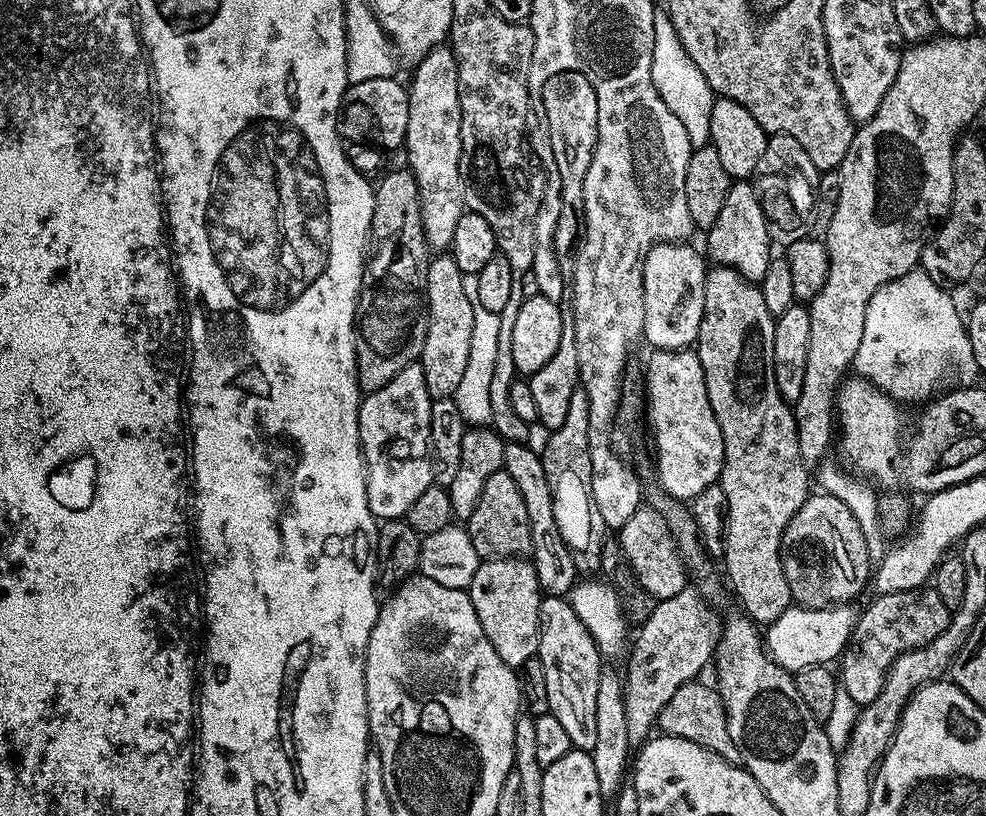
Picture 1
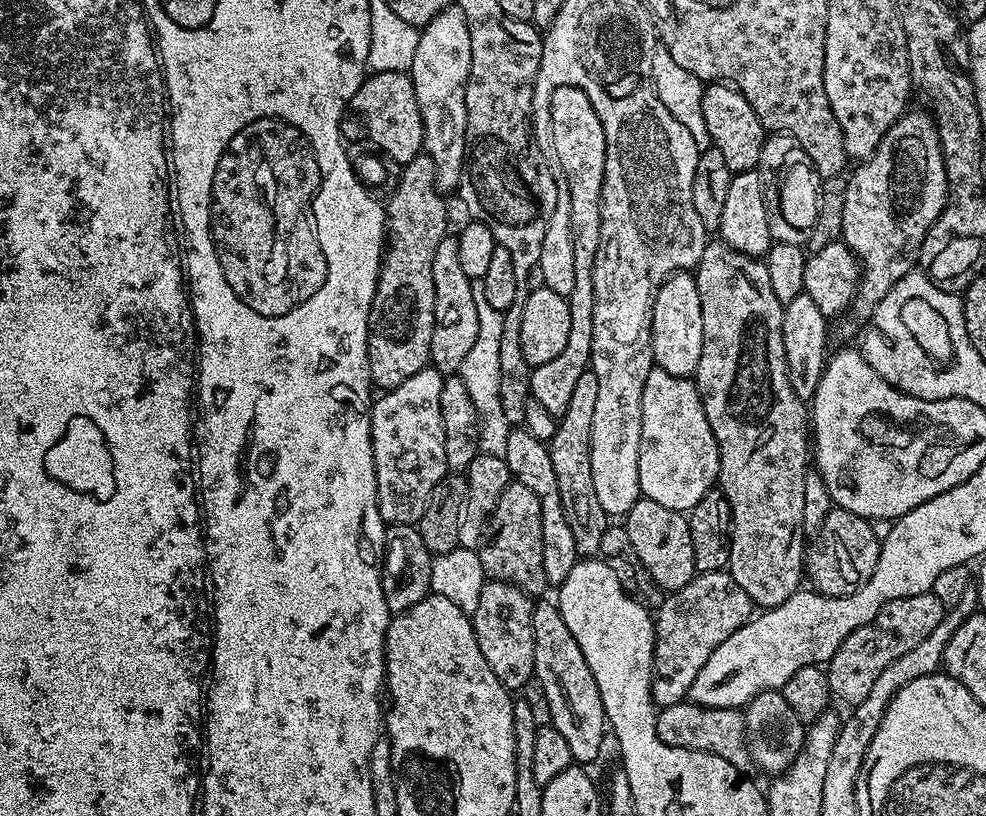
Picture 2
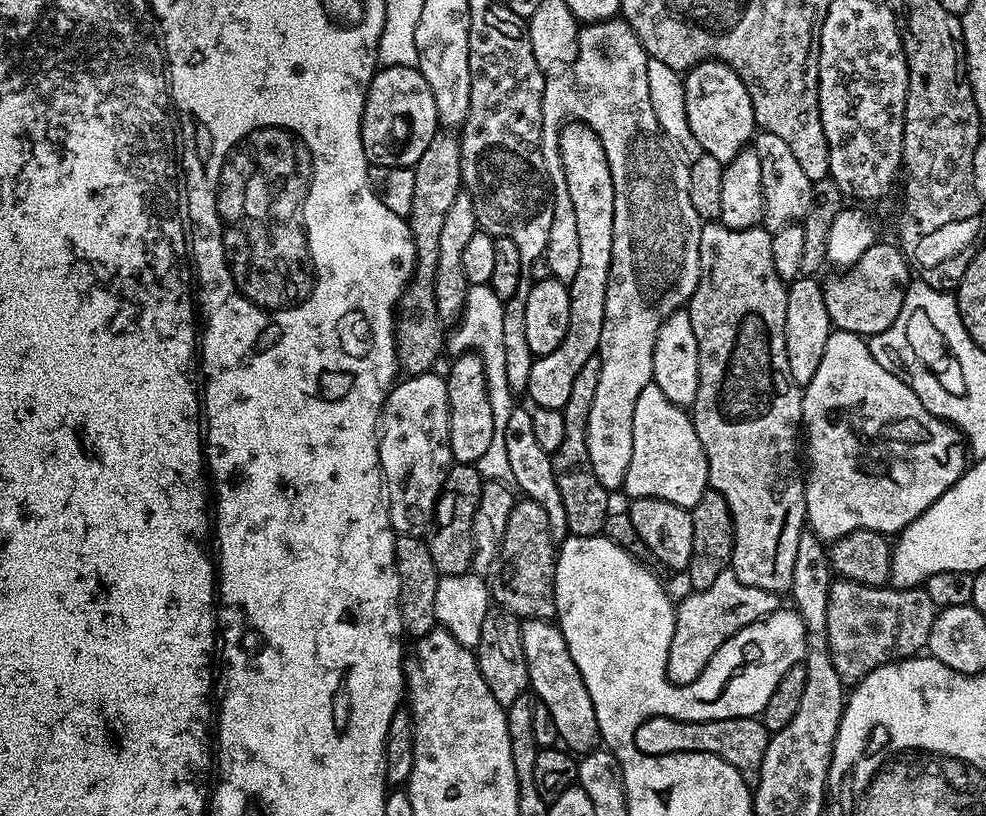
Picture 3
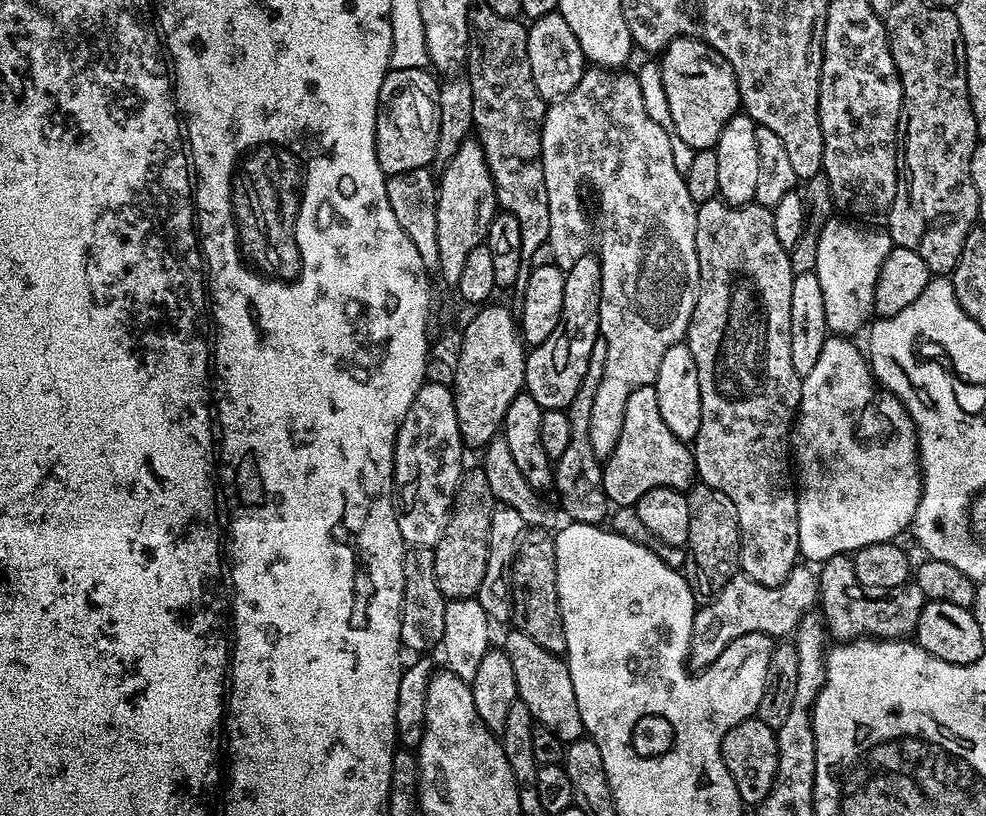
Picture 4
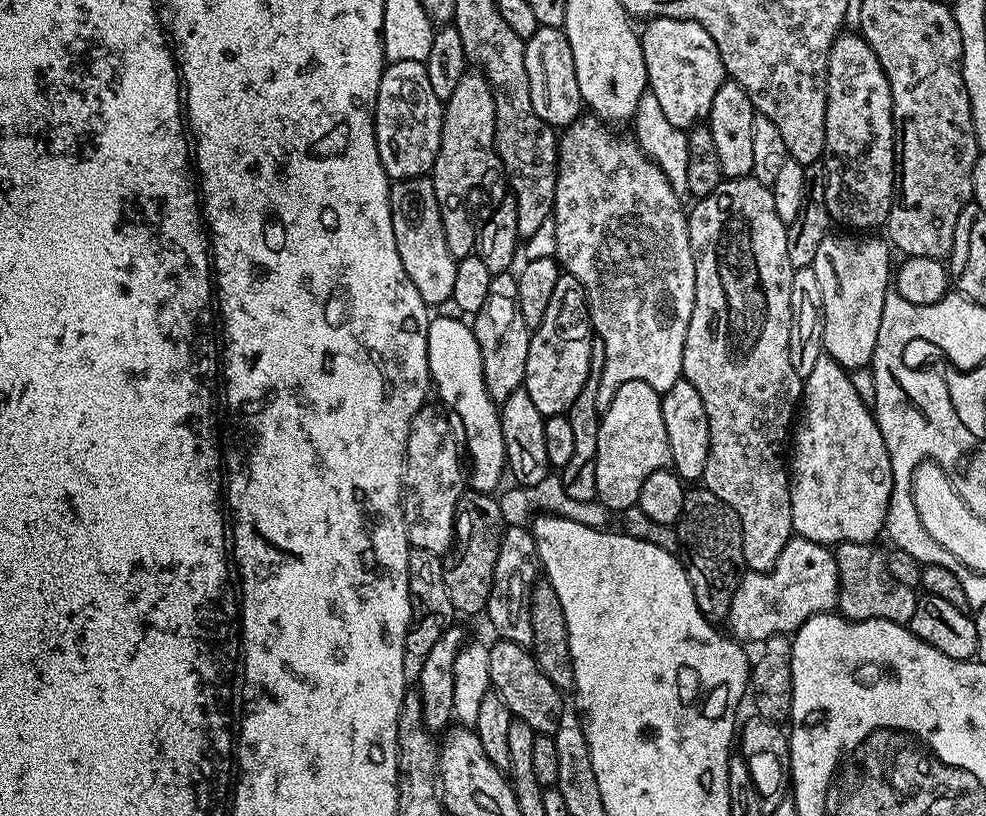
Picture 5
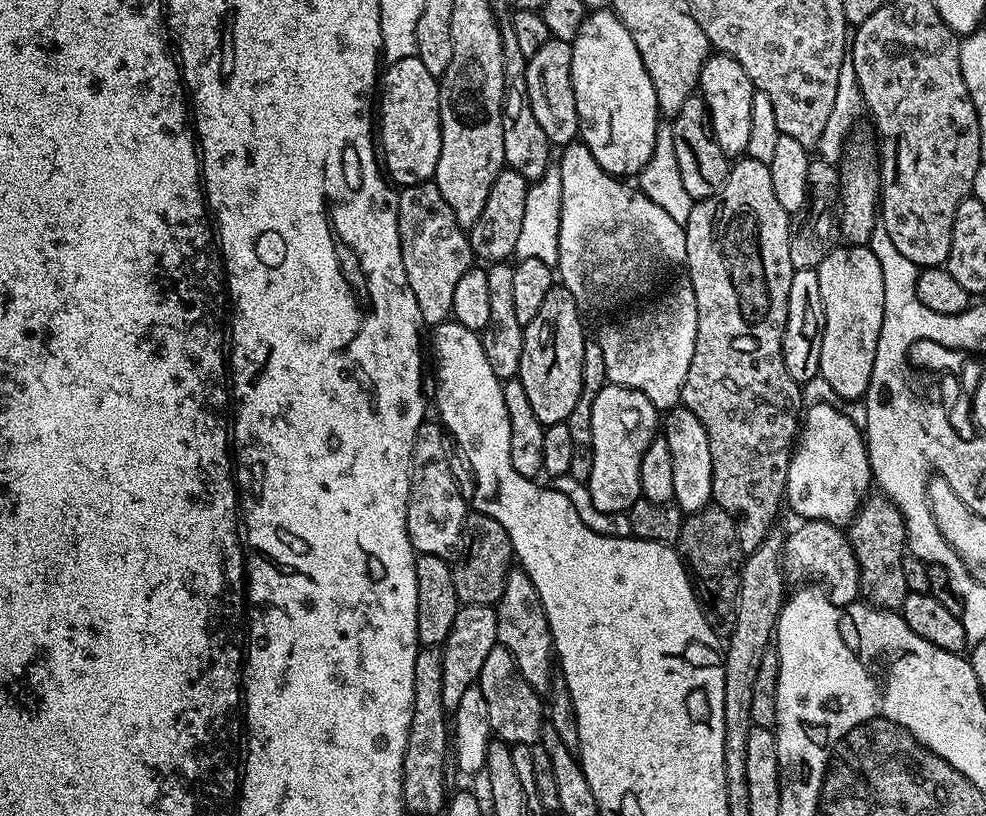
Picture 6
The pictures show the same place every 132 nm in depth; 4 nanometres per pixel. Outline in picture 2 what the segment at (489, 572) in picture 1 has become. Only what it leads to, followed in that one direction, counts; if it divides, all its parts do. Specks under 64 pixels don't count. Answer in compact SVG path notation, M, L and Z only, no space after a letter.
M488 580L478 598L476 609L470 613L472 629L476 632L478 650L482 650L482 658L486 658L486 662L490 666L490 670L494 670L498 682L502 682L502 686L509 690L523 689L524 685L533 679L536 670L534 666L534 630L532 629L533 607L533 601L527 592L501 580Z

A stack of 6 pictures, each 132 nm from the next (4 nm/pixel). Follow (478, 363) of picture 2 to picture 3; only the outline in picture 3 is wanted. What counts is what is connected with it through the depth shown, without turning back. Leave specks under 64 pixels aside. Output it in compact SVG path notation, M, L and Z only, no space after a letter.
M469 285L466 302L464 303L463 324L472 332L475 353L482 358L483 373L486 374L487 392L490 394L491 413L494 417L495 436L490 442L489 449L482 454L476 463L481 479L491 483L511 485L510 458L506 455L506 427L510 418L510 410L516 406L516 398L510 390L506 369L505 330L508 327L505 303L494 294L491 285Z

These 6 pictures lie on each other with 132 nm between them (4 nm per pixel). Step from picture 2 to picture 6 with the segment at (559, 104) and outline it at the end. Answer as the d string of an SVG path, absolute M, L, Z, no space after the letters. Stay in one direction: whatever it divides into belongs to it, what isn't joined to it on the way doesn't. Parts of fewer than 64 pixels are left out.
M556 282L546 294L538 314L534 314L531 322L524 325L524 345L518 378L522 382L522 390L526 390L526 395L530 398L530 407L534 409L538 422L546 426L565 423L570 410L574 410L575 404L578 403L578 394L582 394L582 354L586 333L580 315L582 309L577 304L574 294L570 294L570 290L566 290L563 284Z

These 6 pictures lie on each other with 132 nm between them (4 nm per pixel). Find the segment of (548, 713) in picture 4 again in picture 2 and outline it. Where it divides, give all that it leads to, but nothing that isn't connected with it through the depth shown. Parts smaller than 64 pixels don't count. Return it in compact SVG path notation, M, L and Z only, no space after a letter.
M541 599L532 609L534 630L534 676L546 690L552 715L551 727L566 737L573 761L580 766L589 766L601 759L600 747L606 731L602 694L598 694L598 682L578 646L566 618L562 618L559 607Z

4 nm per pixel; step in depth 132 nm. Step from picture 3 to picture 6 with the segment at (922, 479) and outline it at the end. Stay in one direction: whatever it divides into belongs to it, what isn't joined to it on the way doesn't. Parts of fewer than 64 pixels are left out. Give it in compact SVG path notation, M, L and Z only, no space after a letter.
M816 404L809 412L807 409L794 441L784 487L786 504L800 515L799 519L847 525L856 517L856 511L873 484L868 446L861 425L857 421L855 424L832 404Z

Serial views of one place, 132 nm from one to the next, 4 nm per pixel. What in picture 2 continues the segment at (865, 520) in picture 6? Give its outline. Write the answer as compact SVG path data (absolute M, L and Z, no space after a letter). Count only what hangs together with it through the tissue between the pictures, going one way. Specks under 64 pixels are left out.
M931 592L914 594L910 598L898 598L894 602L886 602L882 610L866 626L854 630L838 646L826 665L828 674L828 690L833 697L836 696L847 706L855 706L870 694L870 686L878 679L878 674L894 662L894 658L902 658L907 652L915 653L920 644L942 622L946 609L942 602Z

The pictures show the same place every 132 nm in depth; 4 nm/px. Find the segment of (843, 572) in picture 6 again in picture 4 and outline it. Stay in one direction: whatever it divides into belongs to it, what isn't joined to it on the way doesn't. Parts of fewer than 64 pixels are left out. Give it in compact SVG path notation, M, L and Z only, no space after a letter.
M803 566L792 569L791 574L779 586L762 586L749 576L737 574L707 604L697 607L690 630L690 650L687 667L711 669L722 650L746 634L766 634L773 638L788 638L795 633L798 622L817 607L820 586L818 576Z

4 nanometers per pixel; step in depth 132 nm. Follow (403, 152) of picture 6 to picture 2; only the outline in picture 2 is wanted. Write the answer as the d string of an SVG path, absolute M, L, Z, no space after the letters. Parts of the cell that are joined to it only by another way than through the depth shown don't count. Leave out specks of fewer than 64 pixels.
M372 72L354 94L350 108L360 115L369 138L381 148L377 148L381 153L400 158L403 152L413 151L412 131L415 133L420 127L420 111L411 75L403 72Z

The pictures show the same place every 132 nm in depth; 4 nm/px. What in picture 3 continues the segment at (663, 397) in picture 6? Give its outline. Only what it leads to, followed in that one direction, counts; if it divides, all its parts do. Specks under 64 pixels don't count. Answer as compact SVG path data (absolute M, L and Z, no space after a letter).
M613 18L611 20L599 20L596 24L584 24L580 29L580 37L574 45L576 52L576 61L572 64L572 73L569 76L552 76L545 79L543 98L542 98L542 122L543 130L540 131L540 149L542 150L543 162L546 165L546 174L548 181L552 184L552 201L554 202L554 222L550 226L550 242L548 248L544 251L543 257L549 262L549 270L555 279L571 282L578 274L578 226L574 223L574 206L570 206L570 190L566 187L566 174L562 170L562 158L560 150L561 130L568 123L588 124L598 134L602 146L606 150L606 158L610 162L610 170L614 178L614 250L612 251L612 261L610 262L610 278L608 279L608 289L606 290L606 314L602 322L602 338L598 355L600 358L600 381L598 382L598 391L594 393L594 406L590 406L590 418L588 419L588 449L590 450L590 466L594 466L594 474L598 482L609 490L619 489L626 478L626 470L630 466L630 454L634 454L634 406L638 402L638 394L646 385L652 383L652 359L654 358L654 342L660 329L660 323L669 319L676 307L687 305L692 299L694 290L700 281L700 230L701 218L698 210L690 206L690 174L688 173L688 164L685 157L681 155L672 139L669 138L658 118L652 109L650 102L650 86L646 86L646 70L648 69L649 55L648 51L640 45L638 34L622 18Z

